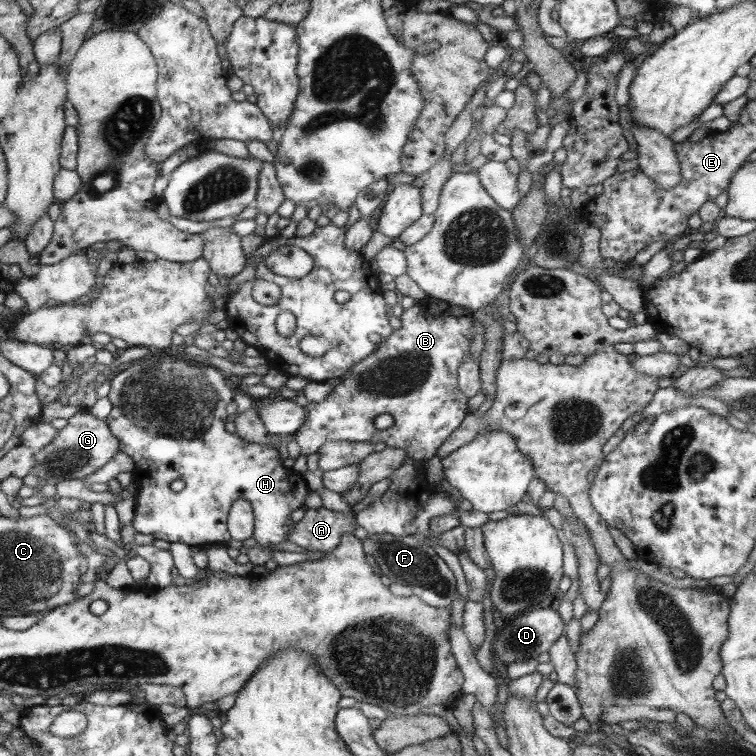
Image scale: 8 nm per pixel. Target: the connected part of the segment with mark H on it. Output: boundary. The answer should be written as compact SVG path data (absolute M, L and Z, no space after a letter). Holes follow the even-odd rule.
M180 347L154 348L140 360L123 371L113 372L110 378L110 393L107 398L113 410L106 420L111 434L119 441L119 450L135 463L133 479L137 481L138 495L132 524L136 532L150 534L154 539L169 543L182 542L187 546L202 548L210 545L226 545L231 540L227 530L227 516L236 500L250 502L254 515L253 538L260 547L282 545L290 537L292 520L290 514L304 505L308 486L300 474L288 470L280 462L280 454L271 447L248 443L236 434L216 426L214 410L218 402L228 404L232 390L226 386L224 376L212 368L200 355L185 354ZM175 480L182 480L186 487L179 492L170 489Z

